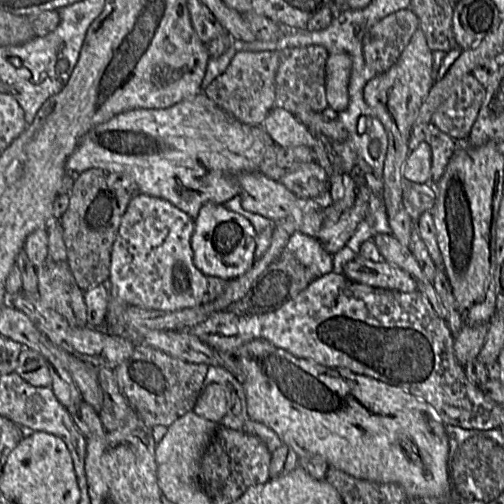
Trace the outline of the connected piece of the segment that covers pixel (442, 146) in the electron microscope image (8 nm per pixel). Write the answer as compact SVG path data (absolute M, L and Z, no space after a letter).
M429 122L413 126L409 140L410 150L414 150L422 142L428 143L432 152L431 178L429 180L437 182L442 177L449 159L457 148L457 141Z

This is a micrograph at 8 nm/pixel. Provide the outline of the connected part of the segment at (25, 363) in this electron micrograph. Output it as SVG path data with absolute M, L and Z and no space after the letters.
M23 346L18 355L16 372L34 386L51 387L52 378L48 361L42 354L26 346Z

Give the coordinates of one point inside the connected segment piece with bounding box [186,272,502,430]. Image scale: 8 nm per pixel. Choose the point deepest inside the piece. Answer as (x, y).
(395, 337)

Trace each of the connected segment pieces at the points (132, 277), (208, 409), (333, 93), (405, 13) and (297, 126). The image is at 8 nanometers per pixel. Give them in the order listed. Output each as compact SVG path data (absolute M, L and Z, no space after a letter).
M136 193L122 216L111 250L110 274L107 281L110 298L115 297L129 306L161 311L198 307L216 299L228 280L205 275L196 267L191 246L194 229L195 219L171 202Z
M217 383L206 384L193 412L207 420L221 422L229 410L230 390Z
M332 53L326 63L326 98L328 107L336 112L349 105L348 85L352 58L347 53Z
M400 9L377 21L361 35L365 62L380 74L401 56L419 28L419 18L410 9Z
M280 106L269 112L261 127L280 146L313 148L318 143L314 134L293 113Z

